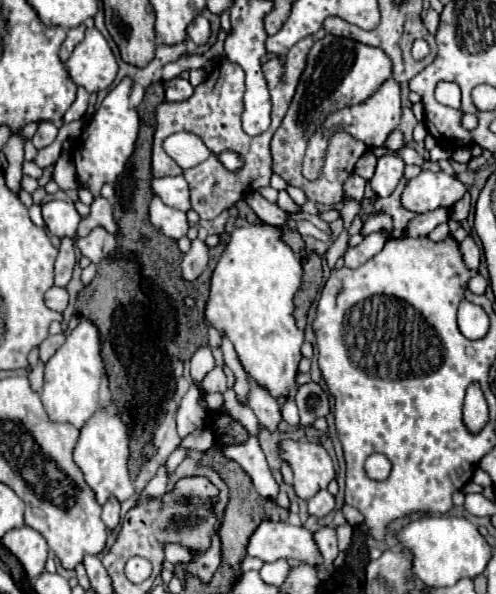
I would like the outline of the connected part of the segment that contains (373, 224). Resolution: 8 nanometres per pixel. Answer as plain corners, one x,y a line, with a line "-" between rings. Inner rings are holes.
376,212
376,214
374,214
374,216
370,216
370,218
364,222
364,226
362,226
362,234
382,232
382,230
386,230
390,238
392,238
392,236
394,236
394,238
402,236
402,230
394,228
392,218
390,218
390,214
386,214
386,212

